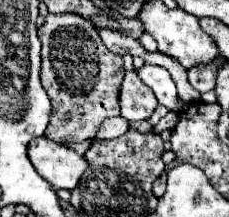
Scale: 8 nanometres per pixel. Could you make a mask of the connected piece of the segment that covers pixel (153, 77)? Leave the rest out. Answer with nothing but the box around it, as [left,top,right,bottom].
[138,65,180,111]

